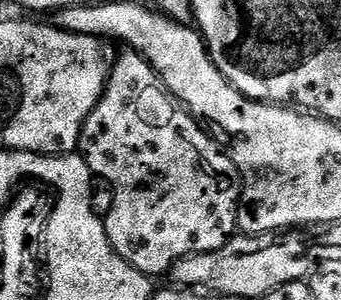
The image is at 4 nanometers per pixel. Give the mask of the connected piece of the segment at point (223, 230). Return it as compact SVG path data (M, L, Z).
M127 48L122 52L124 54L116 62L113 62L110 67L107 76L107 87L103 89L103 95L97 104L97 108L93 108L93 112L87 117L87 123L83 126L83 134L79 138L79 150L82 157L86 158L87 166L92 175L96 179L104 178L108 182L104 183L112 193L111 210L105 215L105 225L111 246L129 265L137 268L143 274L148 276L166 275L182 258L188 258L190 254L213 252L224 246L230 238L236 237L241 179L239 169L235 167L235 162L230 153L224 152L220 143L196 119L187 113L186 106L168 92L167 85L157 76L154 68L140 54L136 54L134 50Z

